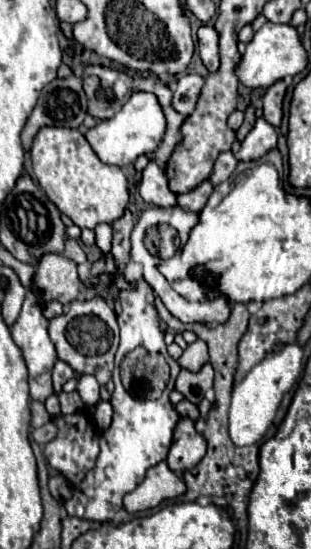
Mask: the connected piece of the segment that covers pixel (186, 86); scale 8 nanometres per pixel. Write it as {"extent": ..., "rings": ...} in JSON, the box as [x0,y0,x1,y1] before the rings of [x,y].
{"extent":[171,73,203,115],"rings":[[[185,73],[179,77],[177,81],[177,87],[175,87],[175,93],[173,93],[173,101],[171,101],[171,107],[179,113],[179,115],[189,115],[197,103],[197,95],[201,93],[201,87],[203,87],[203,77],[199,75],[191,75],[191,73]]]}

